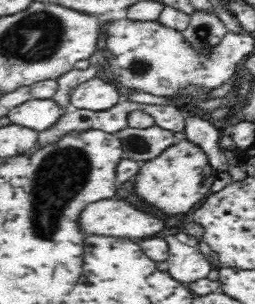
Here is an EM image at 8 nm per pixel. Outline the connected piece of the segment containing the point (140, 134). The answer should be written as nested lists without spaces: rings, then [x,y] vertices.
[[[156,123],[146,129],[127,127],[112,134],[120,139],[123,157],[139,163],[158,157],[165,149],[179,141],[174,136],[174,131],[164,129]]]

